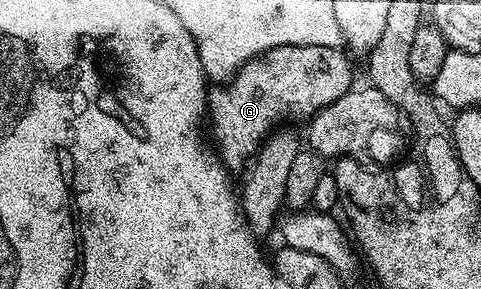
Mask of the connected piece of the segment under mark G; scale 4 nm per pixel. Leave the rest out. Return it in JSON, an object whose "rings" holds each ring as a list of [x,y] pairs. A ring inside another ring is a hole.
{"rings":[[[329,46],[277,47],[248,61],[229,82],[212,87],[209,92],[209,124],[211,120],[211,132],[215,135],[214,147],[217,149],[219,160],[233,170],[243,163],[246,165],[263,147],[268,137],[280,127],[279,120],[285,119],[287,115],[310,118],[325,106],[334,104],[342,96],[348,95],[351,64],[343,54],[340,49]]]}

